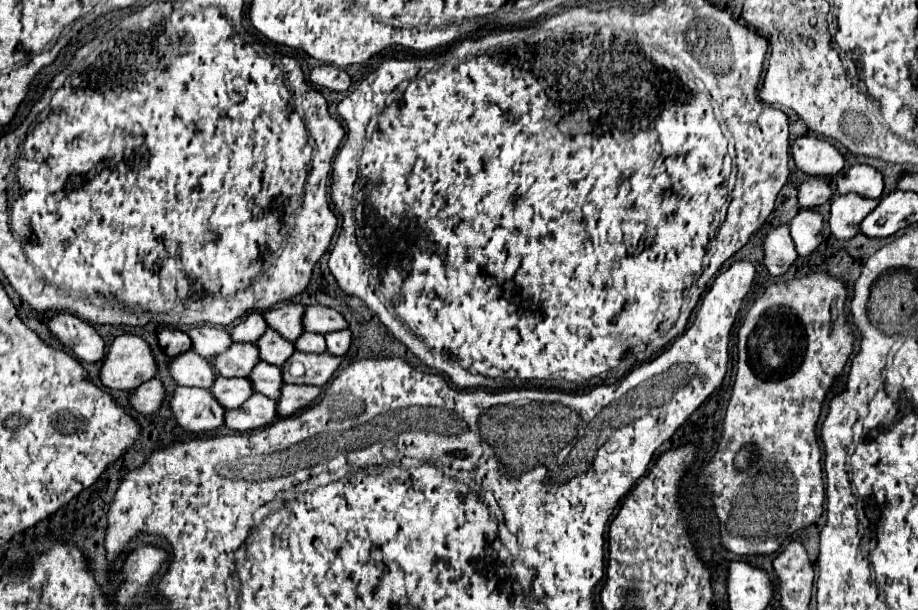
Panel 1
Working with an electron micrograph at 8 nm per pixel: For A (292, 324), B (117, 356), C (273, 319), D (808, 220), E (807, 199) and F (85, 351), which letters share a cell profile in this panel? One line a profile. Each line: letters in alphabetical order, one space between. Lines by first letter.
A C
B
D
E
F

